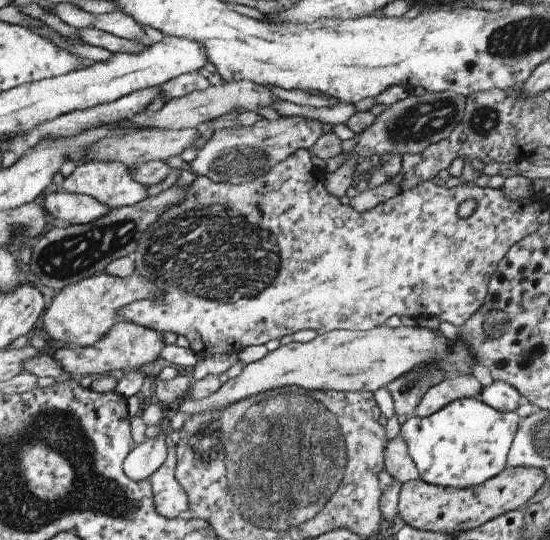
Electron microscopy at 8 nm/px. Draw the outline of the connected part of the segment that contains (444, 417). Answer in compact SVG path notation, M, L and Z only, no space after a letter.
M465 397L428 417L412 415L403 419L401 436L422 481L442 487L471 488L498 475L507 466L507 455L520 420L515 411L496 411L479 397Z

